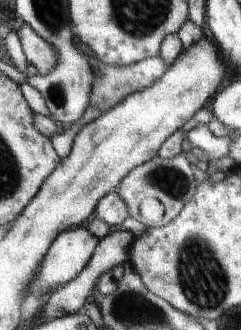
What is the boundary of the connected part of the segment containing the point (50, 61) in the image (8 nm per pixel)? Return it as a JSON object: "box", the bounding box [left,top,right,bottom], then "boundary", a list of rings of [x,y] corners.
{"box":[17,24,60,75],"boundary":[[[24,24],[19,31],[17,31],[27,60],[33,64],[42,75],[50,75],[57,69],[60,63],[58,57],[58,50],[48,39],[42,37],[38,30],[30,24]]]}

